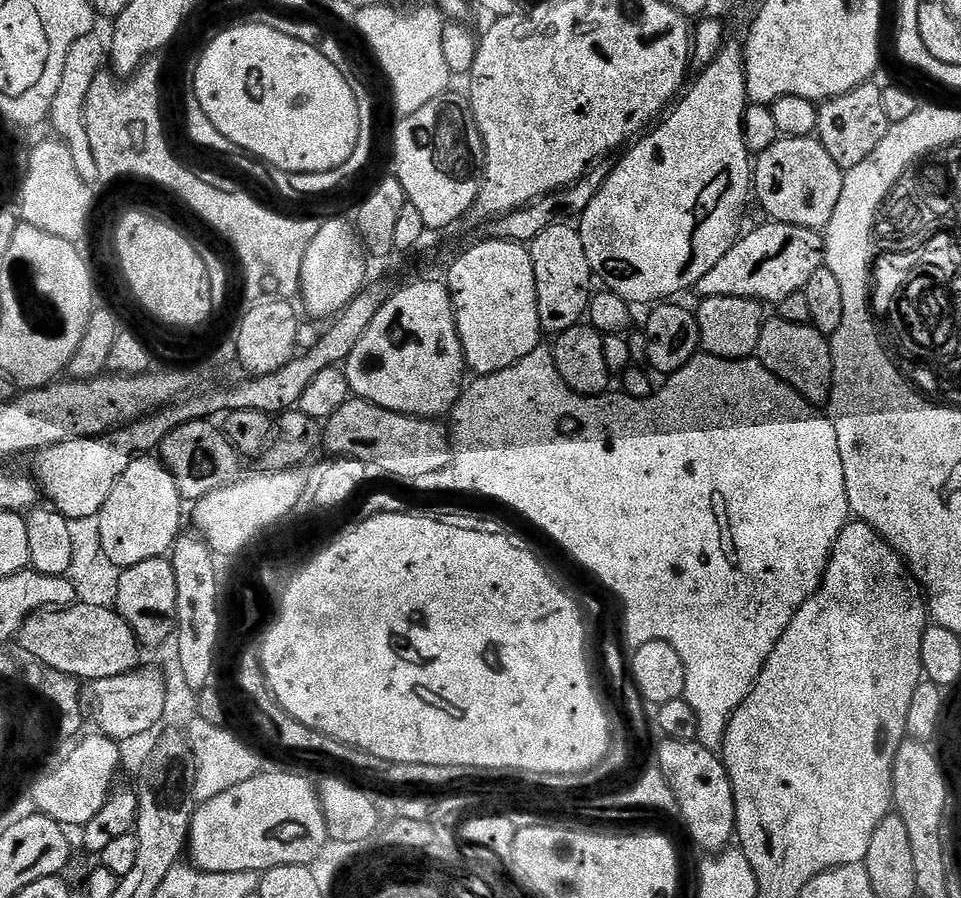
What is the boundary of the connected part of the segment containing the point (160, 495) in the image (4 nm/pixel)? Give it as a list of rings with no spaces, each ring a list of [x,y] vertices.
[[[149,454],[130,462],[100,511],[98,525],[105,558],[123,570],[146,562],[146,558],[168,556],[182,532],[180,504],[180,491],[163,460]]]

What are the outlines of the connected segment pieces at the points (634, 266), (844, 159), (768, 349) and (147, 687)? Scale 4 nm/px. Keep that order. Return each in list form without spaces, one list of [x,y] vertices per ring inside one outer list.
[[[732,42],[725,43],[724,49],[716,55],[716,57],[714,58],[714,62],[703,65],[701,72],[704,73],[702,73],[696,81],[694,81],[695,79],[691,81],[691,84],[693,83],[692,89],[690,89],[690,84],[690,87],[687,89],[687,91],[685,91],[683,95],[679,97],[678,103],[675,105],[675,107],[673,107],[671,111],[669,111],[667,115],[665,115],[663,119],[661,119],[659,123],[657,123],[655,127],[651,129],[651,131],[649,131],[647,134],[641,135],[639,139],[637,139],[635,143],[633,143],[631,147],[629,147],[627,151],[623,153],[623,155],[625,154],[625,156],[617,162],[616,169],[613,167],[611,171],[609,171],[608,176],[604,180],[603,186],[601,186],[598,190],[598,194],[594,194],[594,198],[590,202],[590,206],[586,206],[583,212],[579,213],[578,216],[578,222],[580,222],[580,224],[578,223],[578,231],[580,233],[580,237],[582,238],[582,246],[586,246],[586,258],[590,262],[593,273],[595,273],[595,275],[598,277],[599,283],[601,280],[601,282],[604,283],[601,285],[603,285],[603,287],[607,289],[607,291],[618,294],[622,299],[628,301],[628,303],[633,306],[639,306],[639,304],[648,304],[647,306],[652,306],[655,305],[657,302],[668,302],[671,301],[673,298],[679,297],[676,295],[678,295],[679,292],[686,291],[687,288],[688,291],[695,289],[698,278],[702,278],[704,277],[704,275],[710,274],[710,269],[714,265],[716,265],[721,258],[726,258],[726,250],[730,250],[734,245],[736,245],[736,241],[740,239],[742,235],[742,229],[745,227],[745,225],[743,226],[744,211],[746,211],[748,208],[748,196],[750,200],[750,193],[753,191],[754,188],[754,160],[750,153],[746,150],[746,142],[744,141],[744,110],[748,107],[750,101],[748,98],[748,91],[746,90],[746,70],[744,69],[743,47],[741,47],[739,43],[737,45],[732,44]]]
[[[869,82],[850,90],[846,94],[836,96],[833,100],[823,101],[819,105],[818,126],[816,136],[820,145],[834,158],[834,162],[841,170],[858,166],[865,158],[874,154],[878,142],[886,138],[890,123],[886,116],[886,107],[883,101],[884,88]]]
[[[779,318],[765,319],[758,338],[756,356],[779,380],[786,382],[811,404],[824,406],[832,398],[832,345],[811,324],[795,324]]]
[[[137,667],[134,672],[127,672],[118,678],[93,680],[83,689],[82,700],[90,713],[90,720],[96,723],[95,731],[111,740],[125,742],[144,736],[163,718],[166,703],[166,686],[163,671],[159,667]]]

